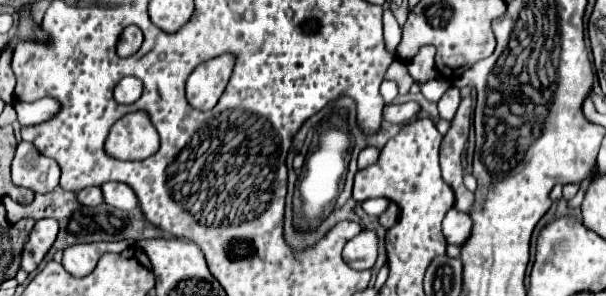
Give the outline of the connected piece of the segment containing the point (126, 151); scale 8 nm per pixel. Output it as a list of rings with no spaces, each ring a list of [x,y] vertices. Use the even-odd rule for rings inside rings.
[[[145,111],[121,117],[105,141],[105,151],[113,159],[147,159],[157,149],[159,133]]]

